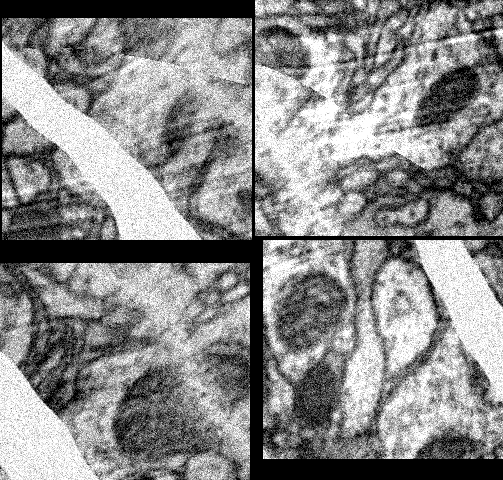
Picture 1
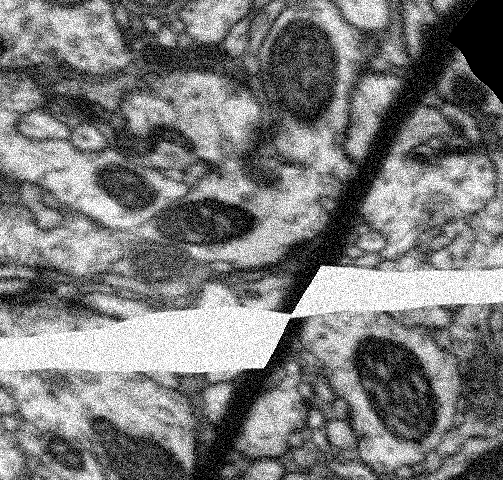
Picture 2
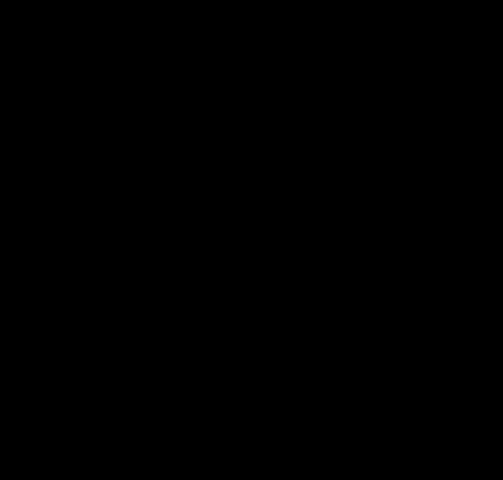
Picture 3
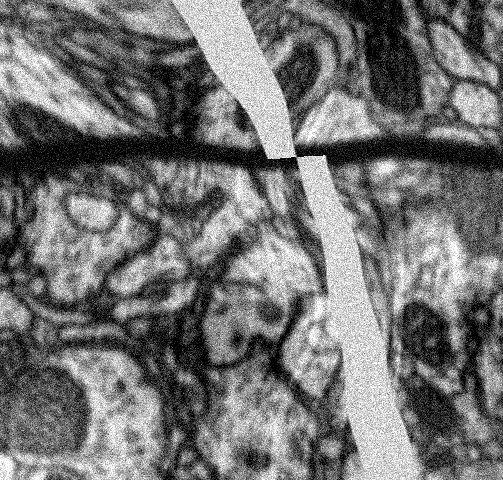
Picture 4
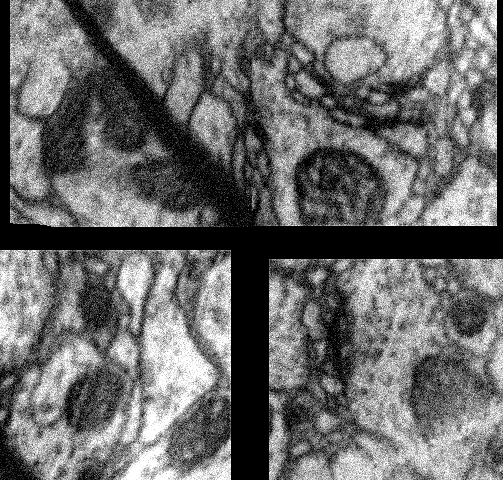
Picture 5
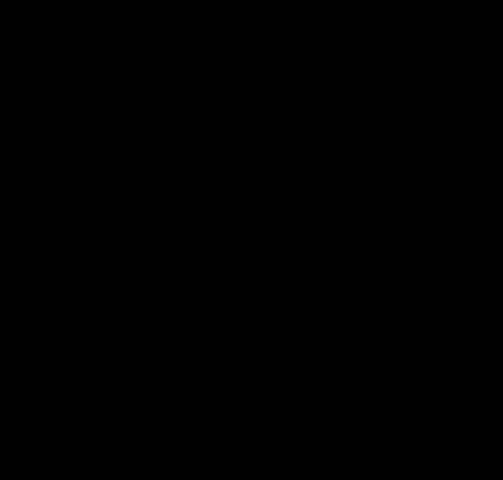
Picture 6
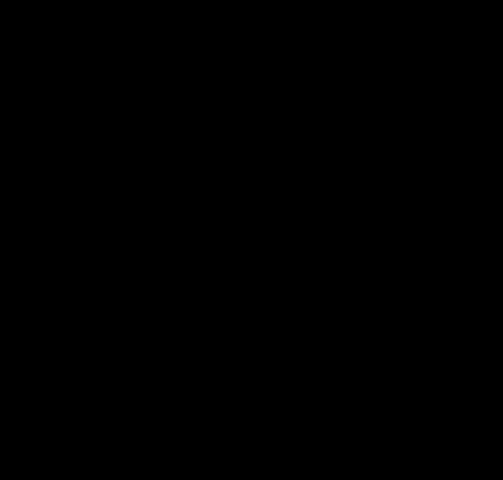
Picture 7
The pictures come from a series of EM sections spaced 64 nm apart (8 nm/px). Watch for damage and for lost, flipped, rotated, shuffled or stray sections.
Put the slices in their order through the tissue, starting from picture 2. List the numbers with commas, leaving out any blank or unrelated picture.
2, 5, 4, 1

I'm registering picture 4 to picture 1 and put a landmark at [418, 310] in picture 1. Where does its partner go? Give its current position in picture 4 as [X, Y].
[302, 336]

